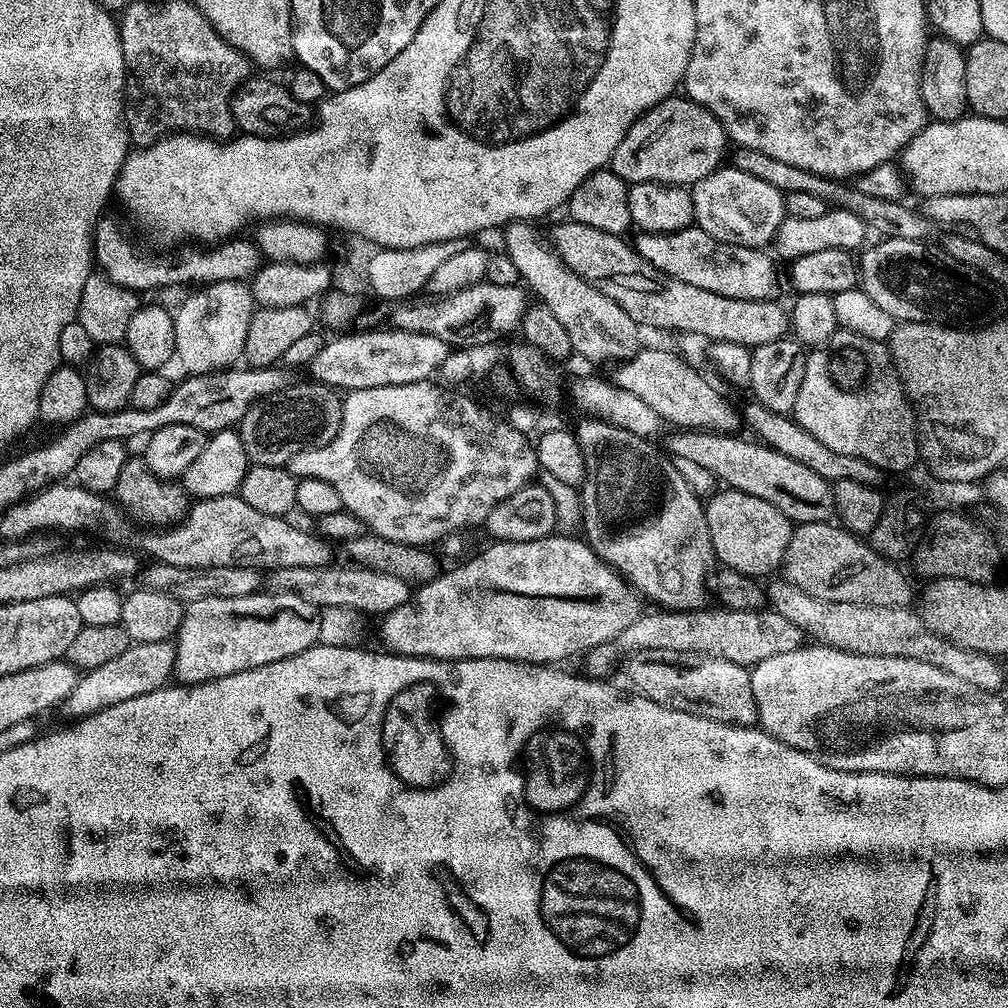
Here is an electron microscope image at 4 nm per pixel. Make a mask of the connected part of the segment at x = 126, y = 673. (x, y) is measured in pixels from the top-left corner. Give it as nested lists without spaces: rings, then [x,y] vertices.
[[[172,640],[142,642],[141,644],[133,642],[119,658],[113,658],[112,661],[98,666],[98,670],[90,670],[83,673],[78,686],[74,686],[74,690],[70,690],[66,701],[66,709],[68,708],[68,712],[72,715],[72,718],[83,718],[95,712],[101,712],[118,702],[126,702],[130,698],[138,698],[142,694],[150,694],[154,690],[165,687],[173,679],[175,670],[176,646]]]

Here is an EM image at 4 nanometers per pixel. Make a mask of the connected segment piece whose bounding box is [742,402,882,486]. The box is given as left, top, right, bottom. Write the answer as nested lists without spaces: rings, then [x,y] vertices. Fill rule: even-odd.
[[[749,402],[744,408],[744,416],[742,412],[742,420],[743,423],[744,420],[748,423],[749,430],[753,432],[749,433],[759,443],[778,450],[778,454],[786,454],[786,458],[794,458],[794,462],[802,462],[802,466],[810,466],[810,470],[814,470],[814,474],[818,474],[826,481],[853,480],[873,486],[881,483],[879,481],[882,479],[880,469],[862,458],[850,458],[850,454],[838,454],[835,450],[826,450],[826,446],[822,446],[822,442],[818,442],[818,438],[814,438],[814,434],[802,430],[802,426],[796,423],[791,415],[772,412],[768,408],[762,407],[761,404]]]

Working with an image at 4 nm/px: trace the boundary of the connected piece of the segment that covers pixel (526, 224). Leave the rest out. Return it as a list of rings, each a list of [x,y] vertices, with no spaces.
[[[526,220],[512,221],[503,229],[504,244],[502,244],[502,248],[507,252],[510,262],[514,262],[514,266],[518,266],[521,281],[527,285],[530,292],[530,287],[532,287],[532,292],[536,295],[533,297],[545,304],[558,317],[558,322],[562,322],[566,334],[570,334],[573,353],[577,357],[585,356],[588,360],[612,360],[611,362],[623,362],[629,357],[635,356],[642,347],[641,325],[636,324],[634,318],[630,318],[630,314],[626,314],[626,310],[622,310],[622,306],[618,306],[618,302],[606,298],[606,294],[602,294],[602,290],[590,286],[590,282],[583,280],[578,274],[574,274],[574,270],[570,270],[566,266],[566,262],[562,262],[555,247],[548,240],[546,242],[540,237],[540,232],[536,227],[535,223]]]

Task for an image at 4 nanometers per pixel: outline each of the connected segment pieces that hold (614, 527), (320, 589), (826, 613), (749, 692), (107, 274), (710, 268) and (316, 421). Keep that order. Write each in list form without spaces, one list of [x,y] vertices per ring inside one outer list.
[[[585,418],[580,425],[574,428],[576,441],[578,446],[582,446],[582,458],[586,462],[586,474],[584,482],[579,489],[580,504],[584,507],[584,533],[583,539],[592,547],[594,554],[598,554],[598,558],[602,558],[607,564],[612,565],[645,601],[653,600],[653,605],[659,606],[664,610],[675,610],[677,612],[690,612],[694,608],[701,607],[702,601],[705,599],[706,589],[704,587],[704,578],[709,571],[710,564],[704,560],[712,560],[714,553],[712,551],[712,539],[710,538],[710,530],[708,529],[708,517],[706,508],[703,503],[699,504],[697,493],[692,491],[690,485],[682,478],[682,474],[678,474],[675,463],[663,460],[656,453],[656,444],[651,440],[643,440],[638,438],[638,434],[630,434],[628,430],[622,430],[617,425],[608,424],[606,421],[597,418]]]
[[[339,562],[326,566],[290,566],[279,568],[267,579],[267,587],[273,592],[293,592],[306,598],[311,604],[325,608],[351,608],[353,613],[369,612],[372,616],[383,618],[389,612],[398,610],[414,591],[413,585],[391,574],[380,574],[378,570],[366,570],[355,566],[343,568]]]
[[[786,578],[776,579],[767,581],[767,607],[782,614],[782,618],[794,622],[811,637],[814,635],[815,639],[827,644],[829,648],[882,658],[914,658],[918,662],[938,666],[946,670],[946,674],[951,674],[953,678],[962,678],[962,682],[967,682],[969,686],[978,686],[978,690],[983,692],[1001,691],[1000,687],[1004,684],[1004,668],[997,657],[978,650],[966,650],[954,642],[944,640],[929,630],[919,611],[911,607],[891,608],[850,602],[826,602],[822,598],[806,594]]]
[[[638,650],[627,653],[619,664],[620,673],[617,674],[615,683],[625,693],[658,702],[658,706],[666,706],[670,710],[682,710],[686,714],[710,718],[714,722],[737,724],[743,728],[751,728],[757,723],[752,673],[734,662],[726,662],[726,658],[699,656],[696,652],[678,650]]]
[[[101,218],[97,220],[92,233],[92,251],[95,267],[105,279],[137,294],[144,294],[154,291],[155,288],[172,288],[175,284],[203,286],[227,280],[247,281],[256,275],[261,267],[262,257],[259,248],[251,239],[240,239],[232,238],[227,242],[213,243],[211,246],[180,248],[176,256],[155,256],[152,252],[135,248],[124,237],[118,221]]]
[[[695,226],[677,232],[637,231],[635,235],[636,253],[662,274],[678,278],[678,282],[687,282],[689,286],[710,290],[710,294],[722,294],[722,298],[743,300],[767,300],[776,288],[773,257],[768,257],[767,251],[722,244]]]
[[[307,382],[308,384],[293,383],[291,388],[284,388],[260,400],[240,420],[238,431],[242,438],[242,446],[246,446],[246,454],[252,464],[265,464],[266,466],[284,466],[292,461],[294,454],[302,450],[310,450],[318,446],[326,446],[338,434],[338,426],[342,426],[342,396],[337,389],[327,384]]]

